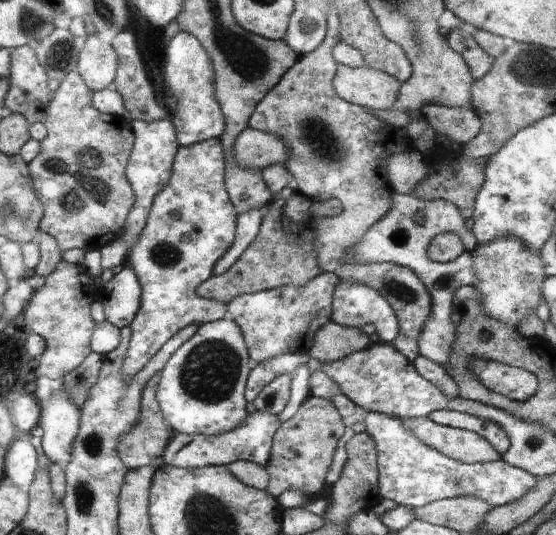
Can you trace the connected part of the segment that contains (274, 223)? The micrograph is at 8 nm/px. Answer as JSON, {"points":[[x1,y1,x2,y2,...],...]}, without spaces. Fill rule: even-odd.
{"points":[[273,199,267,205,267,212,263,216,261,228,257,238,249,248,239,256,239,260,220,275,213,275,197,287,197,294,203,298,217,300,221,304,229,304,239,294,253,294,256,292,276,289,293,284,303,286,307,281,315,278,320,272,317,264,317,248,315,248,315,218,331,218,343,212,339,200,313,200,309,216,305,220,293,220,285,214,284,199]]}

